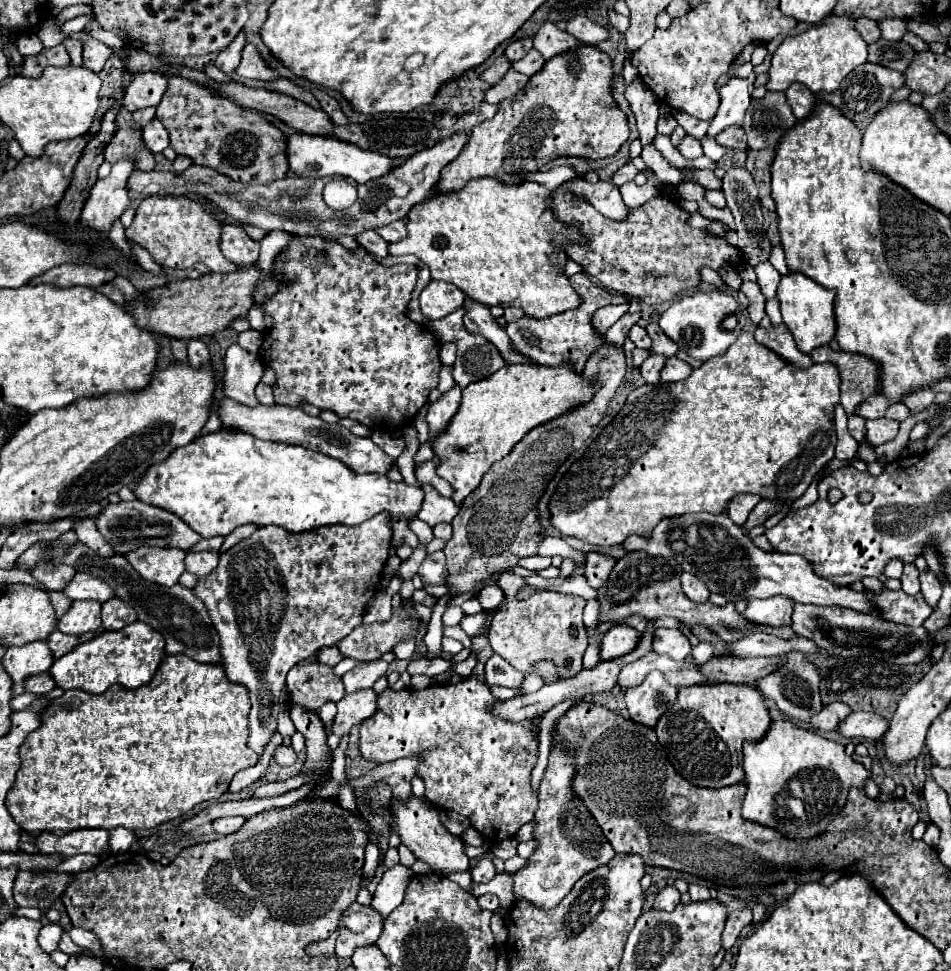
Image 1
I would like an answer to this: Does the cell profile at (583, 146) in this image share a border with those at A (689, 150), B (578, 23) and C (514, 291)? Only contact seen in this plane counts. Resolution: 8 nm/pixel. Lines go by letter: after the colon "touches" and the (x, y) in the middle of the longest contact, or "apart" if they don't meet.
A: apart
B: touches (587, 43)
C: touches (479, 177)

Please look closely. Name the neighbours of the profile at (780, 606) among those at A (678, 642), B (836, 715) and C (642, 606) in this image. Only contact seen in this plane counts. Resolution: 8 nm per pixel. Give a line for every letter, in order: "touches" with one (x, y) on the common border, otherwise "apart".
A: apart
B: apart
C: touches (750, 622)

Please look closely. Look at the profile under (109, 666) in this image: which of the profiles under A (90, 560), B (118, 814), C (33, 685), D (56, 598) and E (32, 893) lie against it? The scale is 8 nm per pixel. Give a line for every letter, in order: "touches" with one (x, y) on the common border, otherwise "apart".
A: touches (156, 631)
B: touches (118, 683)
C: touches (52, 678)
D: apart
E: apart

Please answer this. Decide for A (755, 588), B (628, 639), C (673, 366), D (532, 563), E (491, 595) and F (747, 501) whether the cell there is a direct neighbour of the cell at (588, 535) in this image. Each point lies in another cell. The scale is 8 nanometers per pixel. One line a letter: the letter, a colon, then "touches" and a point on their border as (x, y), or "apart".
A: touches (671, 517)
B: apart
C: touches (678, 380)
D: apart
E: apart
F: touches (742, 493)

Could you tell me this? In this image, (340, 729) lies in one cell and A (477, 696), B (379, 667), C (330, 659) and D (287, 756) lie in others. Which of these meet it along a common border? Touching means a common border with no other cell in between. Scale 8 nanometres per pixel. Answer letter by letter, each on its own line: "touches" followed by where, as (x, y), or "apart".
A: touches (374, 712)
B: touches (359, 689)
C: apart
D: apart

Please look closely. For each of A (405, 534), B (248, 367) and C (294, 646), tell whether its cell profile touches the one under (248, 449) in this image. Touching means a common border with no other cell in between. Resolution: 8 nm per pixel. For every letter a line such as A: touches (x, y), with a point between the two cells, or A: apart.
A: touches (400, 517)
B: apart
C: touches (326, 525)

